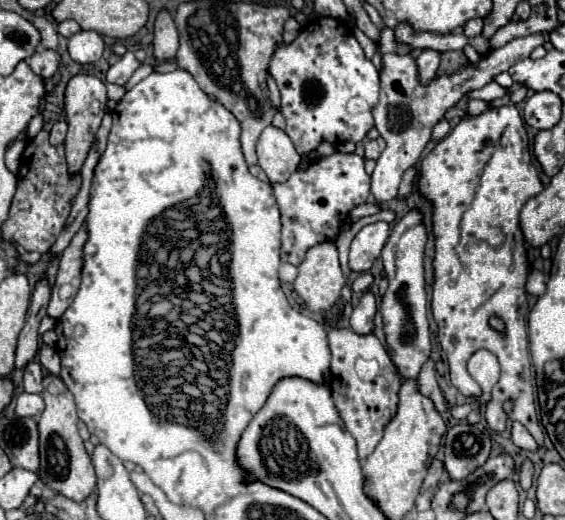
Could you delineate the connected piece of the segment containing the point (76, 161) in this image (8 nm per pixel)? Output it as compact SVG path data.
M77 74L69 80L65 88L65 116L69 124L69 132L65 138L65 152L67 152L67 164L69 172L79 172L83 166L83 160L87 158L87 152L95 140L95 132L101 124L101 118L107 108L107 90L105 84L91 74Z

